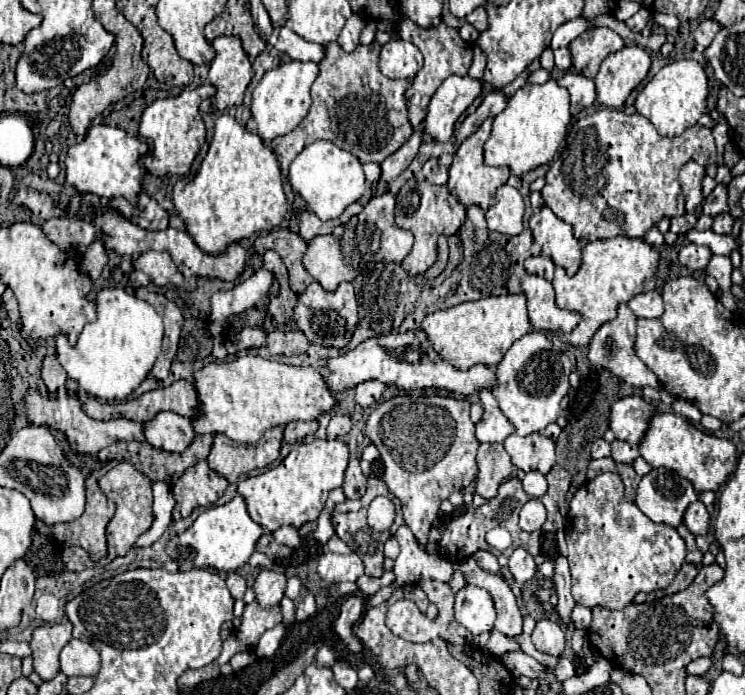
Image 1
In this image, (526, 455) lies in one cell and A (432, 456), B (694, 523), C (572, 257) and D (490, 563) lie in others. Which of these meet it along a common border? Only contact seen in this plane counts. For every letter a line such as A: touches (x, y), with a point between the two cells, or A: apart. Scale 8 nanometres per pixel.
A: apart
B: apart
C: apart
D: apart

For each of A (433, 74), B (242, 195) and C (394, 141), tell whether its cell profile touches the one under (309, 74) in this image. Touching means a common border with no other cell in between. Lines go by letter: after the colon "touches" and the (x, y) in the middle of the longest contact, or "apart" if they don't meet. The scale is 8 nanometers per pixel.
A: apart
B: touches (261, 137)
C: touches (308, 110)

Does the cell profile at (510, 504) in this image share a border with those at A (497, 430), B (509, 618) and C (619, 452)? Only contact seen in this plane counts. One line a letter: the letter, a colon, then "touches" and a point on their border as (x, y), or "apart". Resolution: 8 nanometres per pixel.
A: apart
B: touches (463, 559)
C: apart

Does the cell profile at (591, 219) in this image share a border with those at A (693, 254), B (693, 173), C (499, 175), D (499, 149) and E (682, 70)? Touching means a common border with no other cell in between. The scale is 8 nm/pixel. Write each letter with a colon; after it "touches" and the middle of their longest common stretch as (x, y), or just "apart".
A: apart
B: touches (680, 184)
C: apart
D: touches (562, 144)
E: touches (657, 129)

